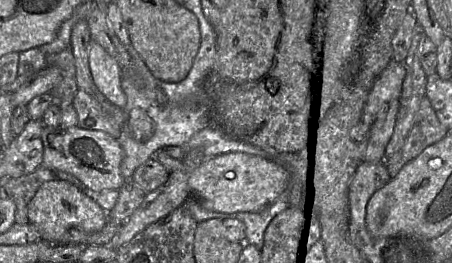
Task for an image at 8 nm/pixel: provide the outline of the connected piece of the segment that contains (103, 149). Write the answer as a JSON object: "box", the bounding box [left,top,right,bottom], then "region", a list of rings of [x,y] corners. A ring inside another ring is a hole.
{"box":[41,125,126,197],"region":[[[78,125],[62,129],[44,126],[41,133],[43,160],[41,166],[53,172],[73,175],[88,188],[87,195],[93,197],[104,190],[118,190],[126,180],[121,173],[123,150],[118,139],[109,134]]]}

